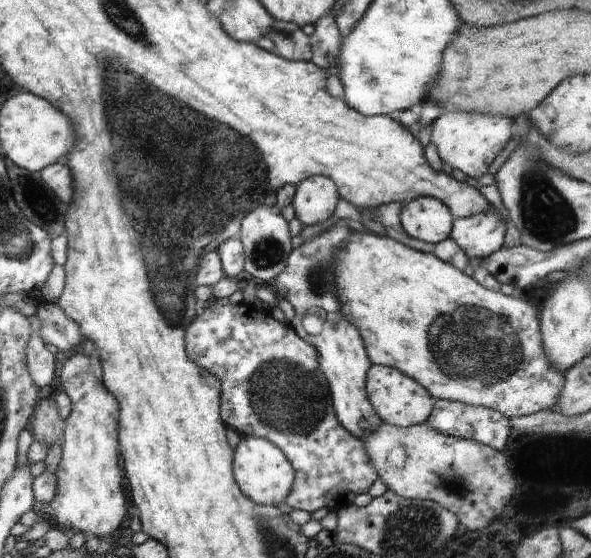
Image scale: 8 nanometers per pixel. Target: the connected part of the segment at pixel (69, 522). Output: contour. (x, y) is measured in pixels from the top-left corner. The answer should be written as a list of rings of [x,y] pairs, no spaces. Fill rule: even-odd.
[[[77,350],[65,362],[65,366],[61,370],[61,386],[64,394],[69,396],[72,412],[69,419],[65,420],[65,432],[61,440],[62,458],[55,476],[58,484],[56,487],[57,495],[49,504],[53,514],[48,516],[52,521],[52,525],[63,530],[71,529],[73,533],[81,531],[88,538],[111,536],[123,522],[128,507],[125,502],[123,488],[121,488],[121,470],[119,469],[119,460],[117,458],[119,451],[115,398],[111,398],[111,394],[107,394],[107,390],[103,387],[99,362],[95,358],[84,356],[81,350]]]

